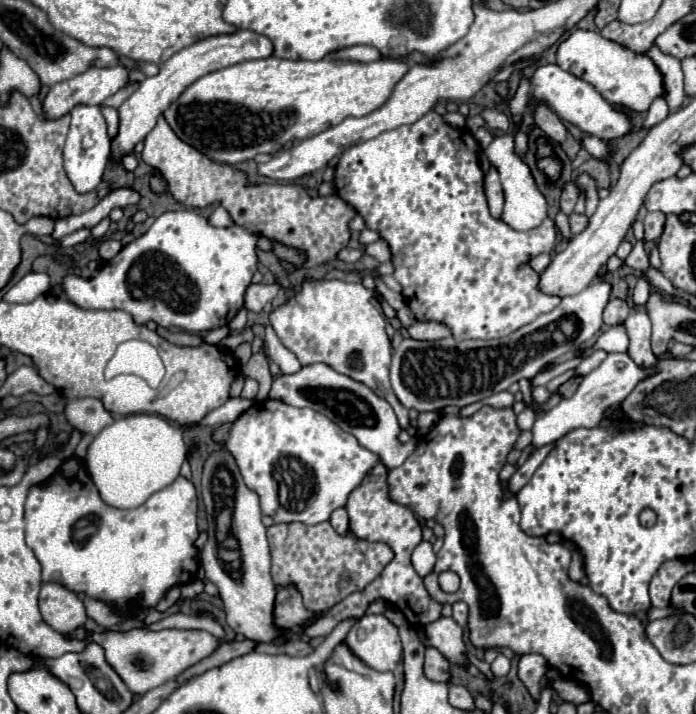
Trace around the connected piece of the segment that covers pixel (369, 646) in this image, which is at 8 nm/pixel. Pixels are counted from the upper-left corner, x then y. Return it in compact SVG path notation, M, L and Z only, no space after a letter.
M384 615L360 617L344 643L348 643L354 655L376 671L394 671L402 661L398 627Z

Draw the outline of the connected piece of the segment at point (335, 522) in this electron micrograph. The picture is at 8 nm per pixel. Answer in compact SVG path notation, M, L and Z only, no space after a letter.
M344 507L336 509L336 511L332 513L332 517L330 517L330 523L332 523L332 527L334 527L340 535L346 535L346 533L348 533L348 513L346 513L346 509L344 509Z

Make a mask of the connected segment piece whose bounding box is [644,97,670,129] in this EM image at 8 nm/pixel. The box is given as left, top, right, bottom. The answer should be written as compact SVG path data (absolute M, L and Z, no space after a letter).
M656 97L654 101L652 101L652 105L648 107L648 111L646 111L646 119L644 119L644 127L646 129L650 129L650 127L654 127L656 123L660 123L660 121L664 121L666 117L668 117L668 107L664 105L664 97Z

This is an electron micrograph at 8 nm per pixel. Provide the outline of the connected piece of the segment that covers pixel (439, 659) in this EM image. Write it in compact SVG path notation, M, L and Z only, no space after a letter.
M426 649L424 675L432 681L448 681L448 677L450 677L448 661L436 649Z

